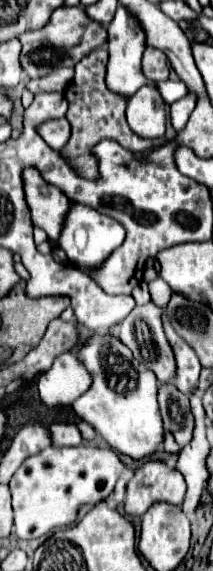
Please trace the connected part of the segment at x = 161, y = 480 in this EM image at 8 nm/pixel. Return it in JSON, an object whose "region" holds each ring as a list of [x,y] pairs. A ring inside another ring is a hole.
{"region":[[[162,459],[144,461],[126,485],[124,507],[128,515],[142,517],[154,501],[180,505],[186,493],[186,483],[180,471],[168,467]]]}

